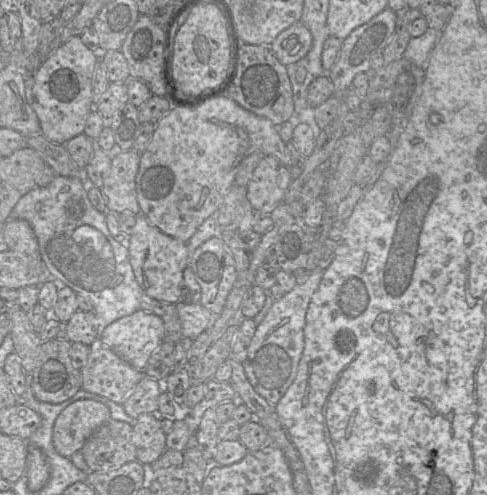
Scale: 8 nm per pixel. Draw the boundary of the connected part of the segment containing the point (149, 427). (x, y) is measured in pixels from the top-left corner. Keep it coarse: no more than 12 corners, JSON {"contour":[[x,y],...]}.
{"contour":[[142,414],[133,425],[136,458],[143,465],[158,460],[166,433],[155,414]]}

